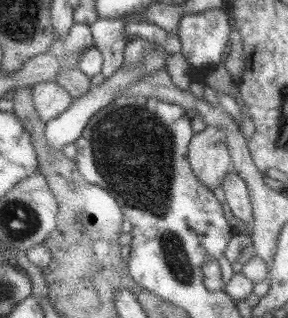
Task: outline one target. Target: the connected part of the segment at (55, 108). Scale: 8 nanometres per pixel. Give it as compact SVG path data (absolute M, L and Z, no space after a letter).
M54 81L35 83L31 86L31 96L36 114L44 123L60 115L73 101L71 95Z

